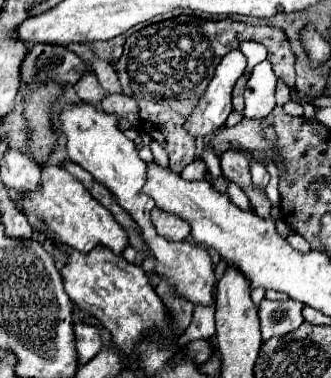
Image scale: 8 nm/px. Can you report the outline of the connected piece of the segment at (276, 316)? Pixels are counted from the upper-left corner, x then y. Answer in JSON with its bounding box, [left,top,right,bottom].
[258,300,304,342]

